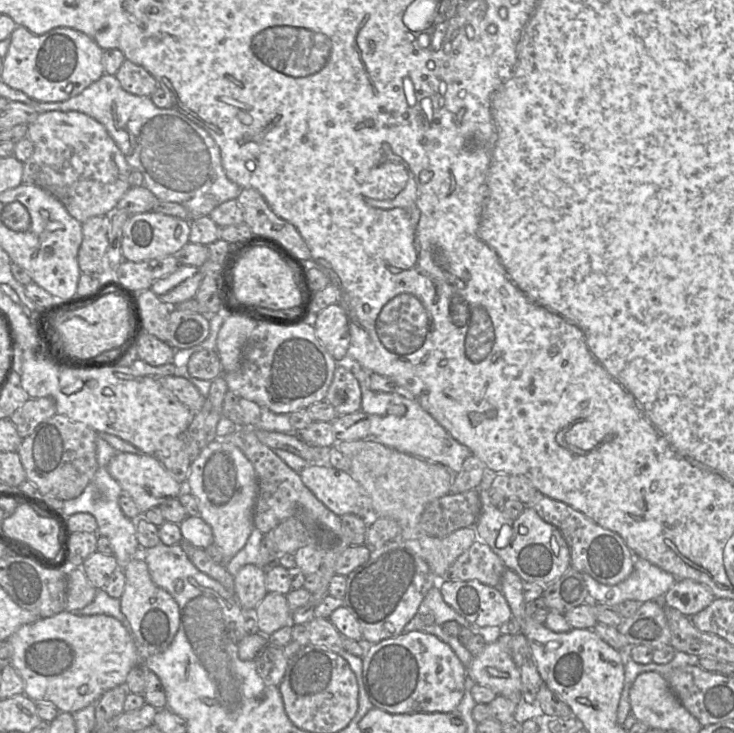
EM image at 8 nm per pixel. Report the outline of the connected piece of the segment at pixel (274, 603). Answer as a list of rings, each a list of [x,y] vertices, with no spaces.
[[[267,593],[255,608],[259,633],[270,636],[285,626],[293,626],[286,595]]]

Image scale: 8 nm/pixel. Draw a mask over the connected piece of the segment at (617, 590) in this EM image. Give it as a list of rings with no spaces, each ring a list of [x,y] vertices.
[[[635,557],[634,569],[627,579],[619,584],[605,585],[584,573],[591,601],[604,605],[619,605],[626,600],[644,603],[649,600],[662,600],[664,594],[676,582],[676,578],[651,564]]]

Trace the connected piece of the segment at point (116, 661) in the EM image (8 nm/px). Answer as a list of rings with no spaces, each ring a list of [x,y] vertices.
[[[63,611],[54,616],[39,618],[33,623],[28,623],[18,628],[8,639],[12,646],[12,656],[9,662],[15,667],[24,680],[24,694],[33,701],[41,701],[54,705],[59,712],[74,713],[84,709],[96,701],[108,690],[125,685],[129,672],[137,666],[138,648],[130,631],[116,618],[104,615],[77,615],[73,612]]]

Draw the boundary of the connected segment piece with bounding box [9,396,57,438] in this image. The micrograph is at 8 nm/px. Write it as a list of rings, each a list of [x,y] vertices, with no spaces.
[[[53,397],[29,398],[9,417],[19,436],[25,438],[43,421],[57,414]]]

